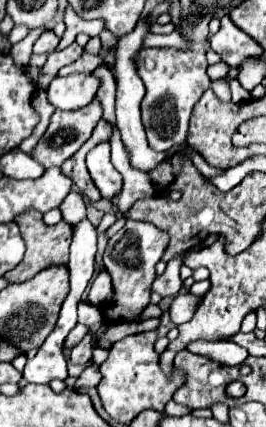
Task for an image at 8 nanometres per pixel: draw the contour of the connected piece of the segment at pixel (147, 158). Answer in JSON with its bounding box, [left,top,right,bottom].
[114,16,164,172]

